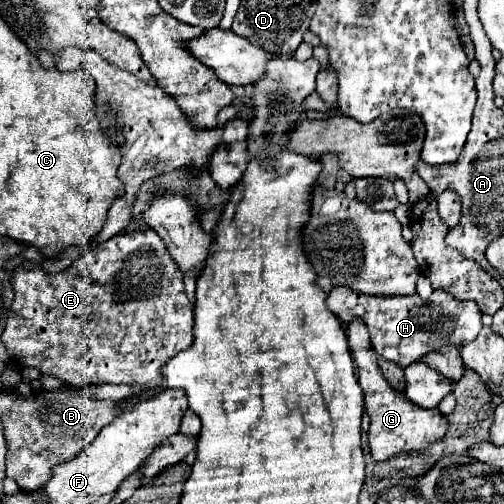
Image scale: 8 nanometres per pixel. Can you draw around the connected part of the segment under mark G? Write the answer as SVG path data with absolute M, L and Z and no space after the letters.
M353 318L353 322L347 322L347 338L349 338L353 360L357 364L357 380L365 394L365 412L371 418L369 448L373 460L387 460L399 452L409 452L409 450L417 450L417 452L427 450L427 446L433 440L441 438L447 432L445 416L437 408L427 410L427 408L413 406L399 390L389 386L389 382L383 378L377 366L377 354L369 342L369 332L367 326L361 322L361 318Z

